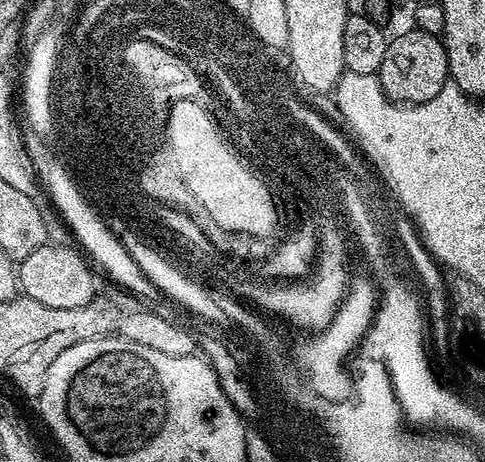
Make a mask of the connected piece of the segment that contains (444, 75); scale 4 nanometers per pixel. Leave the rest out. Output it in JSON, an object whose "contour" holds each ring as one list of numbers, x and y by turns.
{"contour":[[416,28,408,29,398,38,388,39,389,47,376,76,381,82,381,90,390,102,418,106,420,102,439,96,439,92,450,81,449,65,445,43,438,35]]}

